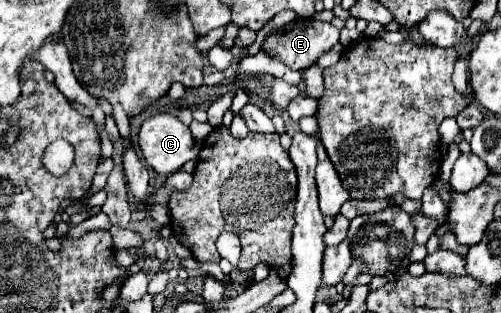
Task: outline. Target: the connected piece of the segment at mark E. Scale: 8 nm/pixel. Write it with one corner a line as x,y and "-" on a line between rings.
298,18
282,28
276,28
272,34
268,34
266,40
262,42
262,50
268,56
280,58
292,70
304,70
304,68
316,64
318,58
338,42
338,34
340,34
340,30
334,28
330,22
320,22
314,18
306,18
306,20

